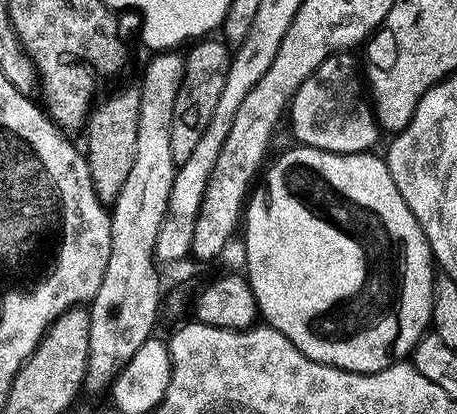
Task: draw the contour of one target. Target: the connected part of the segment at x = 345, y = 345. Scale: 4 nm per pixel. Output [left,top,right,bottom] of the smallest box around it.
[245,146,437,374]

